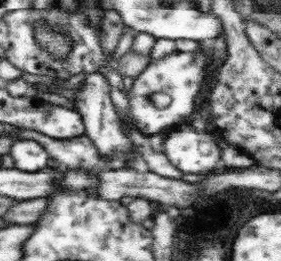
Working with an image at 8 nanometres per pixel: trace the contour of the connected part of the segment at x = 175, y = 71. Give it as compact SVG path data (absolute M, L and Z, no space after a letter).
M175 51L163 55L151 61L151 64L137 76L132 88L126 92L128 98L128 111L134 124L145 136L153 136L171 129L171 126L185 125L188 123L191 114L195 112L195 100L205 84L207 78L207 63L210 58L205 52L183 52Z

